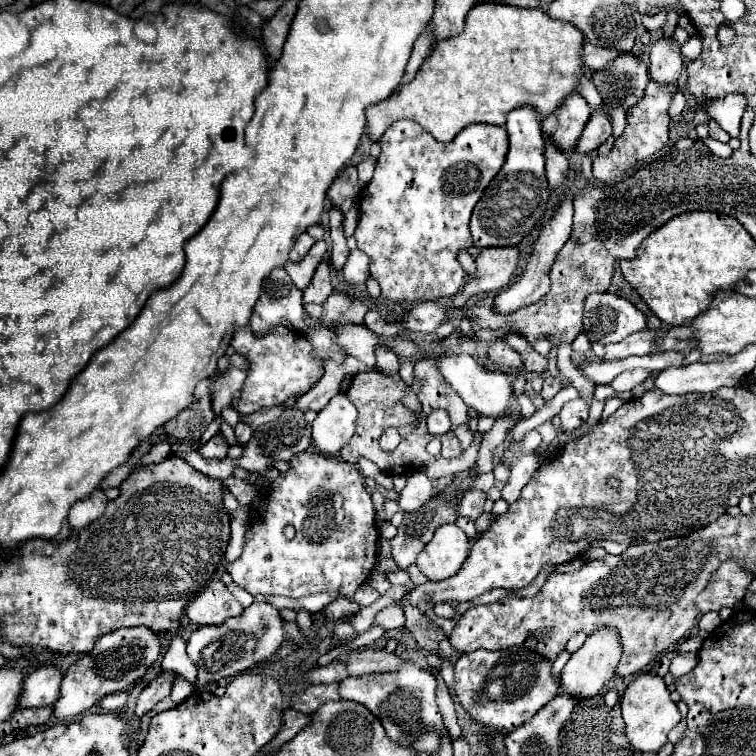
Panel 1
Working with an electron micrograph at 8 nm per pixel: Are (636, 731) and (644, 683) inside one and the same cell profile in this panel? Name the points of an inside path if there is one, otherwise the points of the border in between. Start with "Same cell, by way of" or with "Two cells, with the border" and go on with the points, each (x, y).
Same cell, by way of (638, 733), (654, 721)

